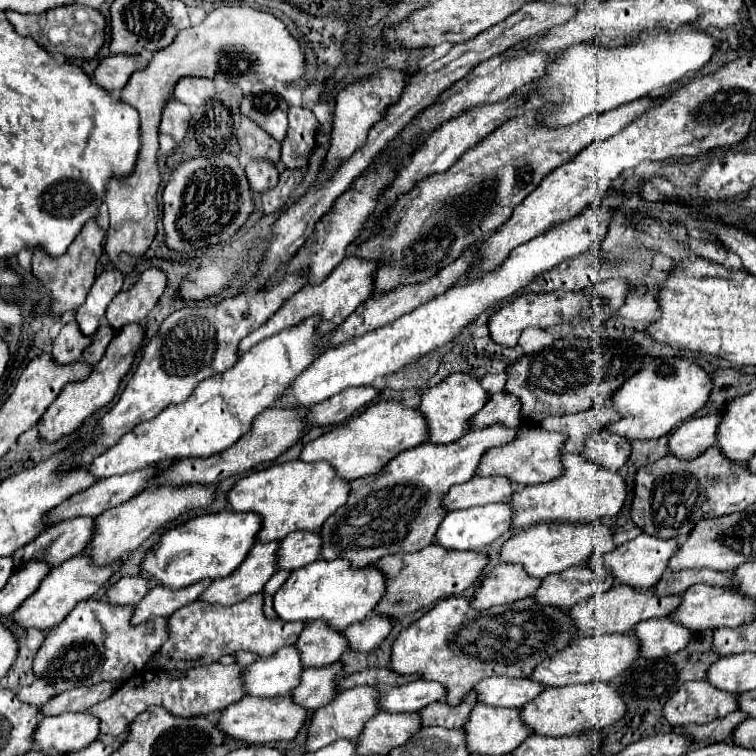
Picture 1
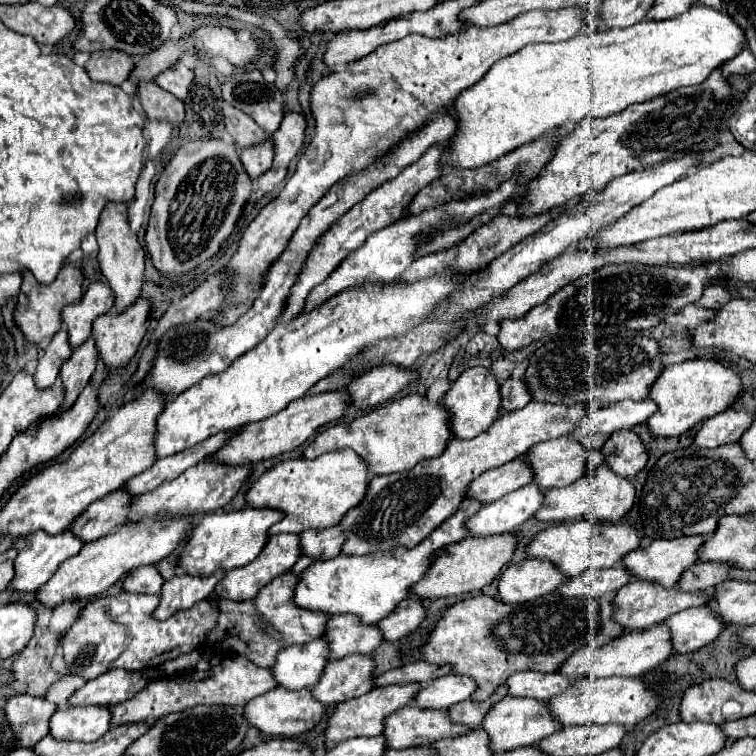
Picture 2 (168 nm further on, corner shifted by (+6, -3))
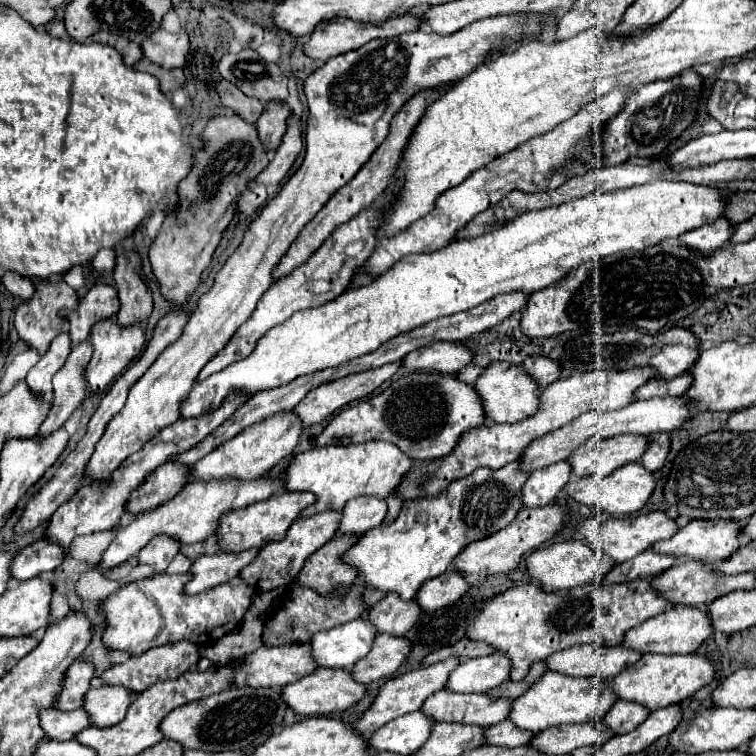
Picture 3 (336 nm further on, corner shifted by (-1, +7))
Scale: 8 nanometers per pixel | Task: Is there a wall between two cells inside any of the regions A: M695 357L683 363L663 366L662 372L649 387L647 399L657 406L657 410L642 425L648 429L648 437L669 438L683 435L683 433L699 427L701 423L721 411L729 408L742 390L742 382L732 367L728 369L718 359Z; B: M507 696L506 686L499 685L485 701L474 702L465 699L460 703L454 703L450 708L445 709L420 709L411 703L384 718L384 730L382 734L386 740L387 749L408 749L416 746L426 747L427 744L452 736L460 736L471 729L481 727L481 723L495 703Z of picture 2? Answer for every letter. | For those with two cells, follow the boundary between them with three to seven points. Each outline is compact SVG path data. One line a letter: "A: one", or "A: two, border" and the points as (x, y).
A: one
B: two, border (447, 710), (447, 715), (452, 721), (457, 724), (463, 724), (470, 729)

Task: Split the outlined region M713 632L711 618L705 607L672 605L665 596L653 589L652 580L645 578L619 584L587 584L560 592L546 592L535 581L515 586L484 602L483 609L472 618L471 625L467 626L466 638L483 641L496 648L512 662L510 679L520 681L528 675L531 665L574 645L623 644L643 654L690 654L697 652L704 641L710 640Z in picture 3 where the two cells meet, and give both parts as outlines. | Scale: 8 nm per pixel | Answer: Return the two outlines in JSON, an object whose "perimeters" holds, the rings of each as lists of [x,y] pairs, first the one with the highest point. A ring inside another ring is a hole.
{"perimeters":[[[[650,578],[619,584],[587,584],[571,590],[560,590],[560,592],[546,592],[533,581],[488,598],[479,614],[472,618],[471,625],[467,626],[466,638],[472,639],[472,641],[483,641],[492,648],[496,648],[512,662],[510,679],[520,681],[528,675],[531,665],[568,647],[583,644],[602,644],[604,646],[623,644],[623,638],[630,629],[663,613],[671,606],[672,603],[665,596],[659,595],[658,591],[653,589]]],[[[672,605],[663,613],[659,613],[630,629],[623,638],[623,645],[643,654],[690,654],[697,652],[704,641],[710,640],[713,632],[711,618],[705,607]]]]}

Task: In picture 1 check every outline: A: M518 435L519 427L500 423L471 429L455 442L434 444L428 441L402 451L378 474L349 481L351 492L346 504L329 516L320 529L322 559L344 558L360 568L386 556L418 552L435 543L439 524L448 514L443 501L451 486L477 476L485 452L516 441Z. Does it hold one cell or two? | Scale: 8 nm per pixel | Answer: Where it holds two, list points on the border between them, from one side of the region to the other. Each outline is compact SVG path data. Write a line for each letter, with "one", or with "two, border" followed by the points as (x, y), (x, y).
A: one

